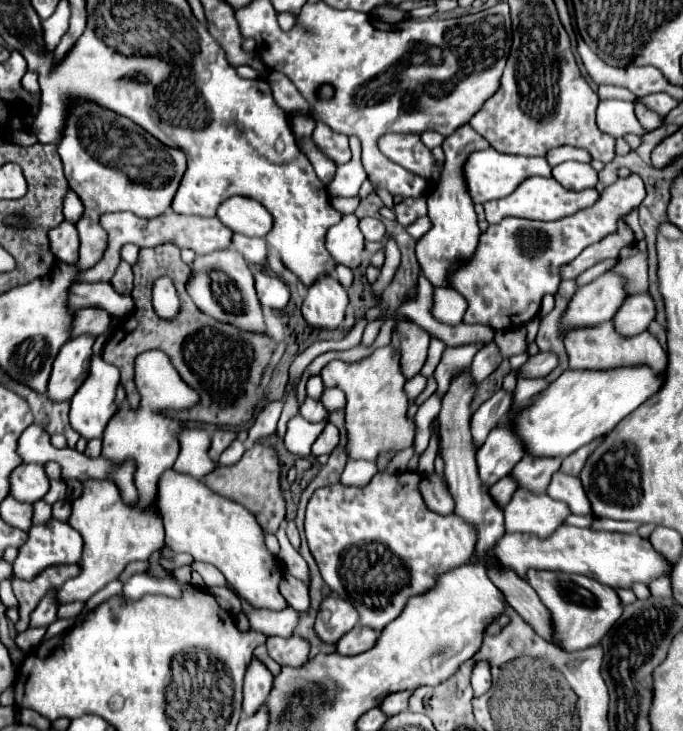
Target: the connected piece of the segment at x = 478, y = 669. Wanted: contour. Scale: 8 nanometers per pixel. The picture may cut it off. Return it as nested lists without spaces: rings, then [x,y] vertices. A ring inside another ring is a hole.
[[[478,661],[472,671],[472,689],[474,695],[484,695],[492,687],[492,675],[490,675],[490,665],[486,661]]]

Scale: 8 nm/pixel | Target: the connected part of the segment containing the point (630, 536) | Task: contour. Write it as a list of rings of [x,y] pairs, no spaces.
[[[562,525],[548,539],[538,539],[536,535],[512,533],[504,535],[498,545],[492,549],[498,555],[498,561],[504,567],[512,567],[520,577],[528,569],[558,569],[568,573],[582,573],[596,579],[602,585],[614,589],[632,589],[634,583],[650,583],[650,579],[660,579],[666,575],[666,561],[648,539],[642,539],[636,533],[608,533],[608,531],[590,531],[580,527]]]

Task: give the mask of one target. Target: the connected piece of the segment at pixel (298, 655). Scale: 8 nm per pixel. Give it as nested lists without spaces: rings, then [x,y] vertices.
[[[268,637],[266,641],[268,655],[282,667],[302,667],[308,661],[308,641],[302,637]]]

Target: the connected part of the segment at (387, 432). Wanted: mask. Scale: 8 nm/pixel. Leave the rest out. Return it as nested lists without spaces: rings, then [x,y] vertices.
[[[392,345],[380,347],[368,357],[346,363],[330,361],[322,371],[324,385],[334,385],[346,393],[346,453],[350,461],[364,459],[376,463],[382,453],[400,453],[414,445],[416,423],[408,417],[408,395],[404,393],[406,377],[400,371],[400,351]]]

